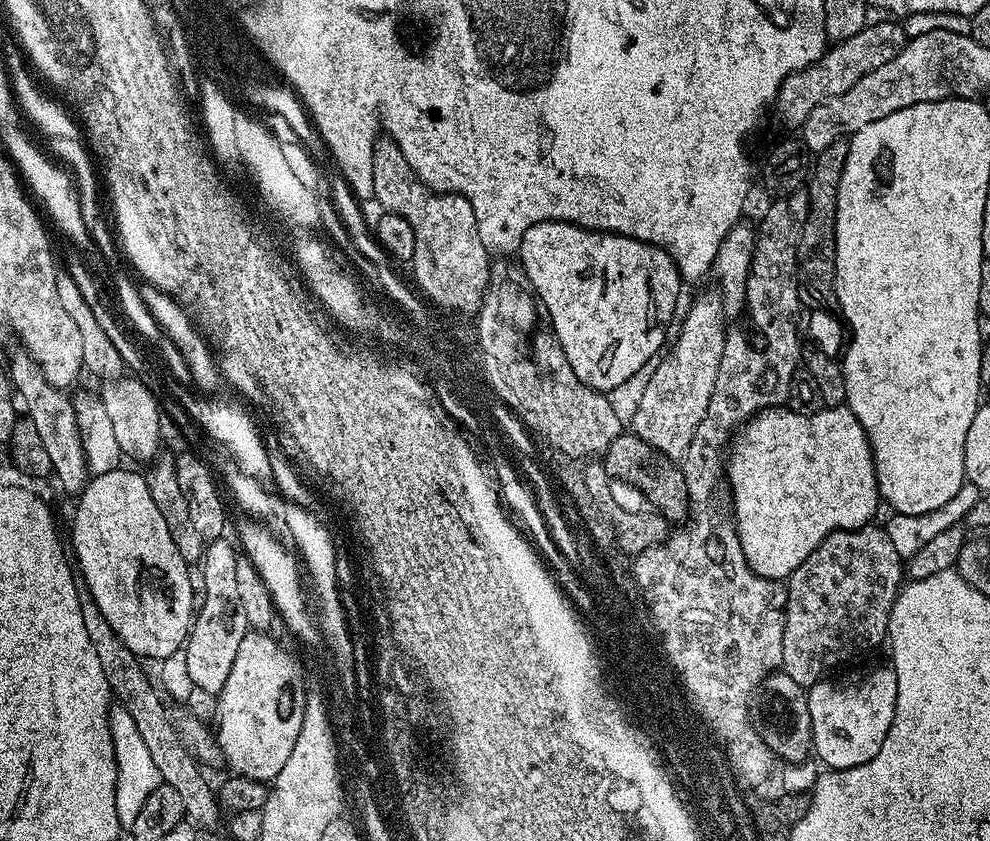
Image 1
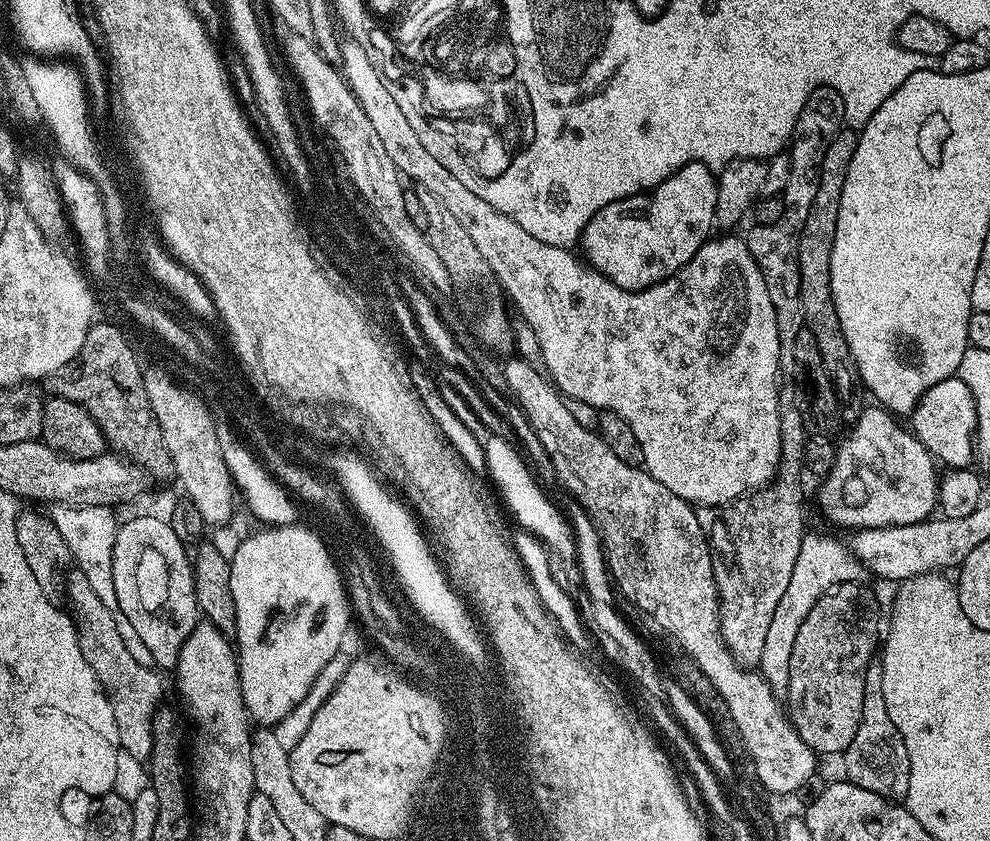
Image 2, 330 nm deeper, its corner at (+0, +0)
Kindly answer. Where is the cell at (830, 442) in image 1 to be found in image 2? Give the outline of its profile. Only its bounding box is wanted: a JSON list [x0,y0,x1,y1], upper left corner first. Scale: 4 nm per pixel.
[816,406,937,530]

